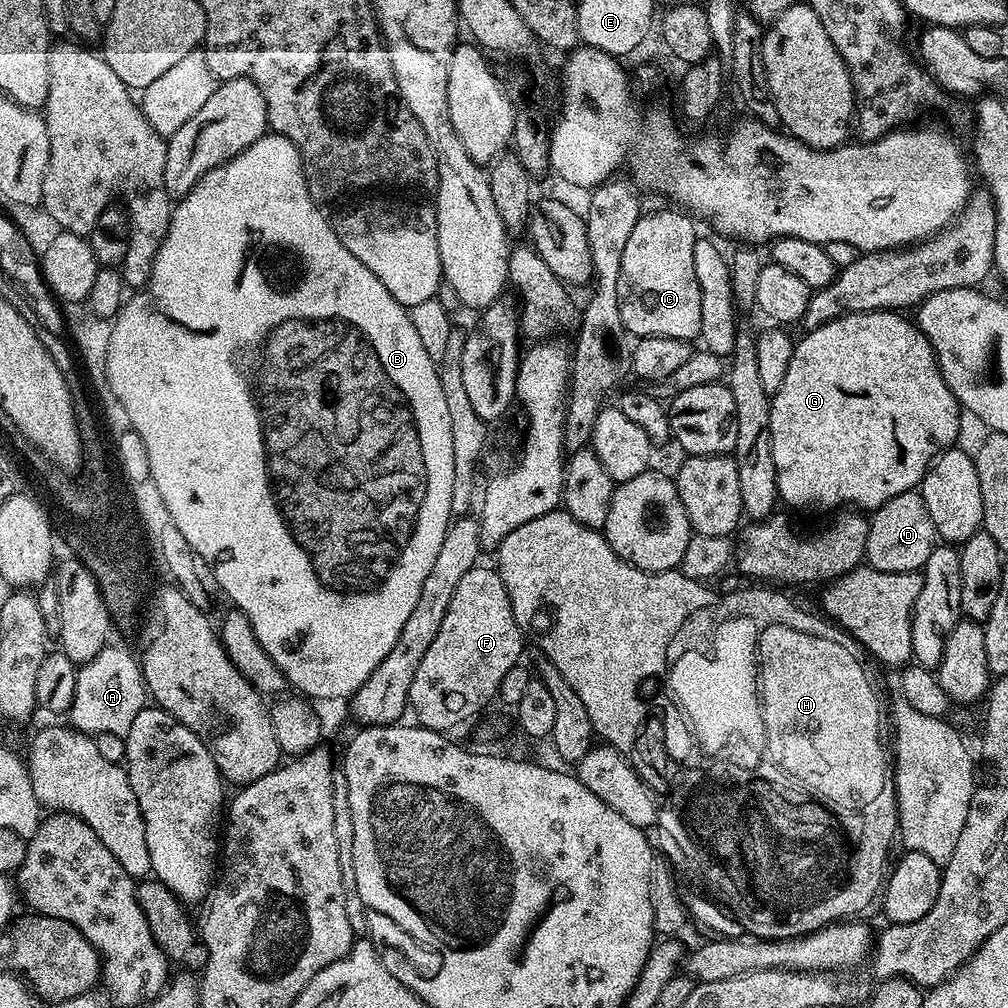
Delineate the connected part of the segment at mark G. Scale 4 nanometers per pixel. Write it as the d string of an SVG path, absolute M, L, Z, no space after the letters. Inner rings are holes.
M896 310L849 312L847 316L839 316L822 326L805 331L805 336L795 341L786 378L782 378L782 386L770 396L770 450L774 458L776 485L781 494L814 496L830 501L833 506L855 506L860 510L875 510L898 494L913 491L932 467L932 461L945 448L951 448L959 441L956 439L960 436L960 416L962 417L960 401L942 378L940 369L936 366L936 355L924 332L916 327L909 317L907 320L904 316L907 315Z

